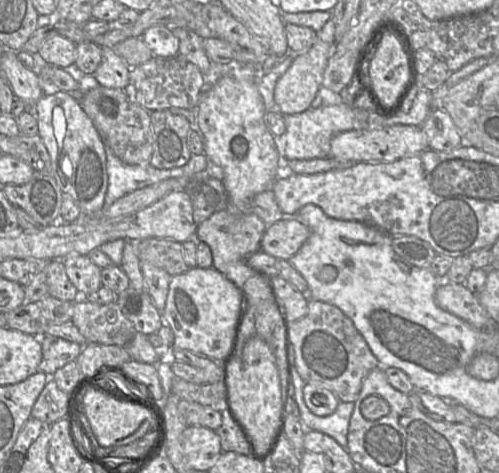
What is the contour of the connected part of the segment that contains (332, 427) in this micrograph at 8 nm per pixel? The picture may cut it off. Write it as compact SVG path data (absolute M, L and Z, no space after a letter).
M293 346L289 350L289 363L293 376L295 399L299 409L299 419L304 427L329 435L340 446L347 449L347 435L354 403L340 401L332 414L324 417L314 415L304 401L303 388L306 382L301 378L296 369Z

